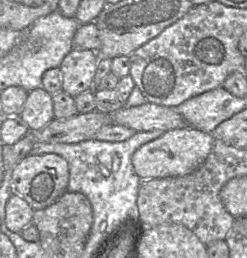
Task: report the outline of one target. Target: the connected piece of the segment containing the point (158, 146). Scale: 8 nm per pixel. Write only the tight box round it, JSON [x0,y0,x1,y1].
[132,127,215,180]

